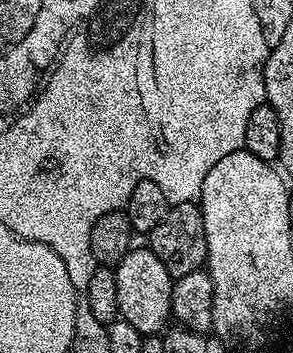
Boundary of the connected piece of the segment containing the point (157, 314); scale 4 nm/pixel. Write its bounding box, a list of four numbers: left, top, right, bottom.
[117,248,175,336]

